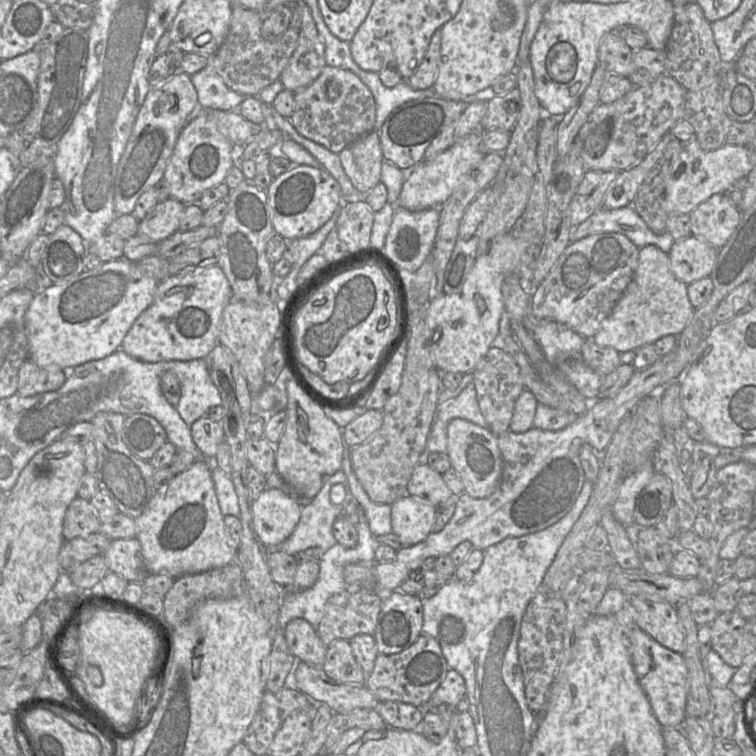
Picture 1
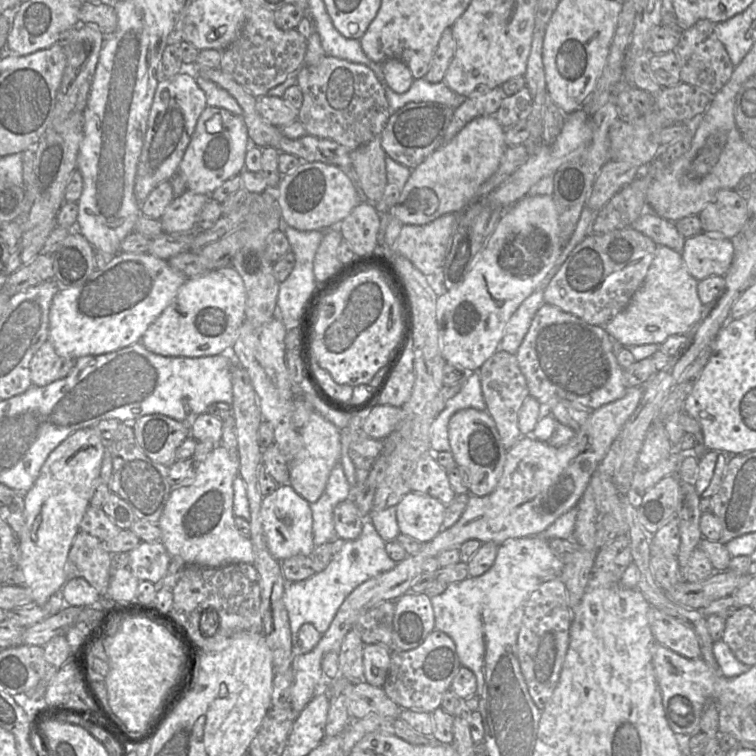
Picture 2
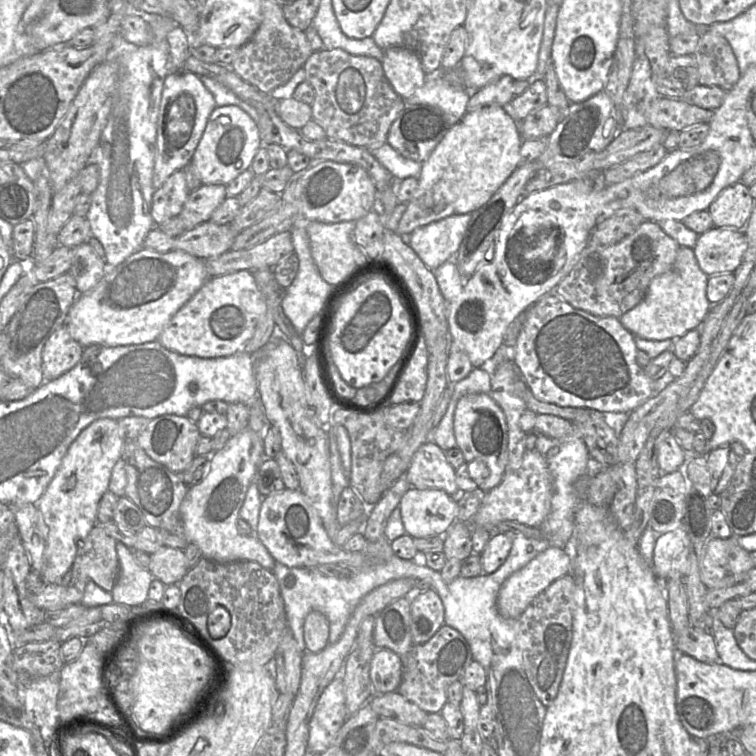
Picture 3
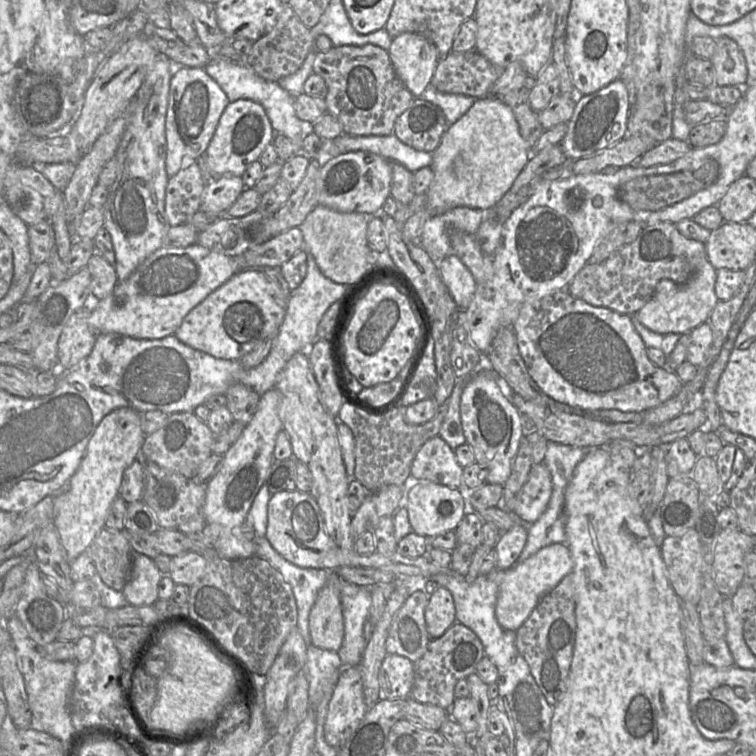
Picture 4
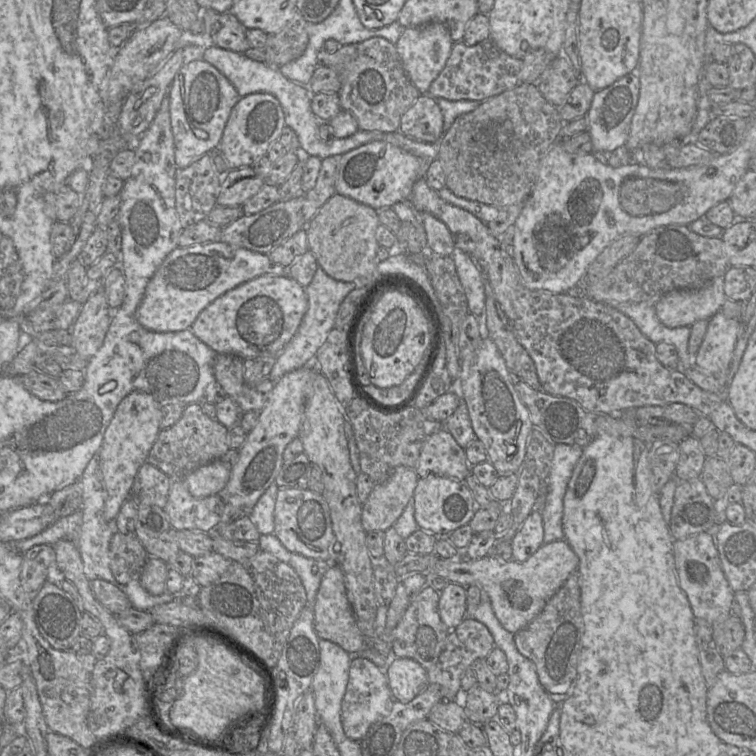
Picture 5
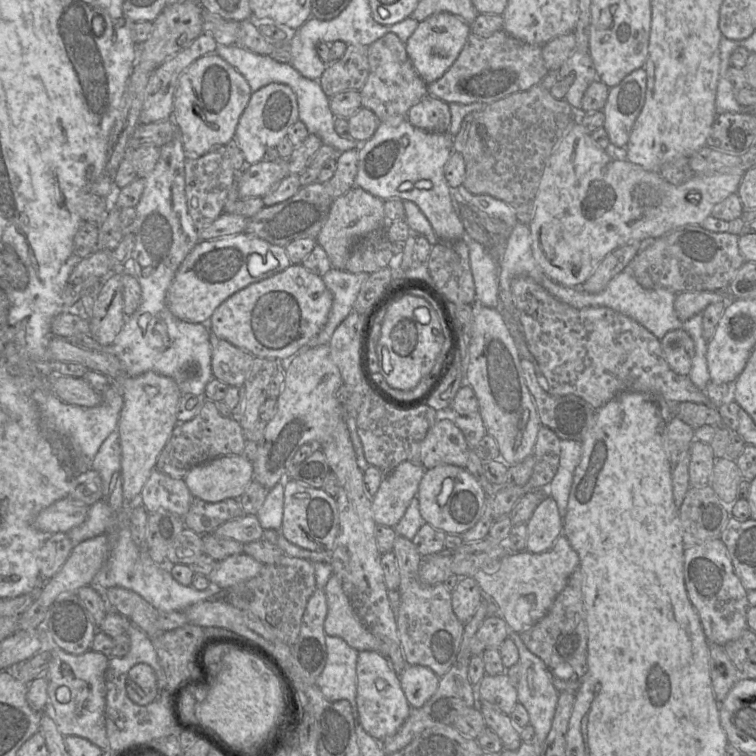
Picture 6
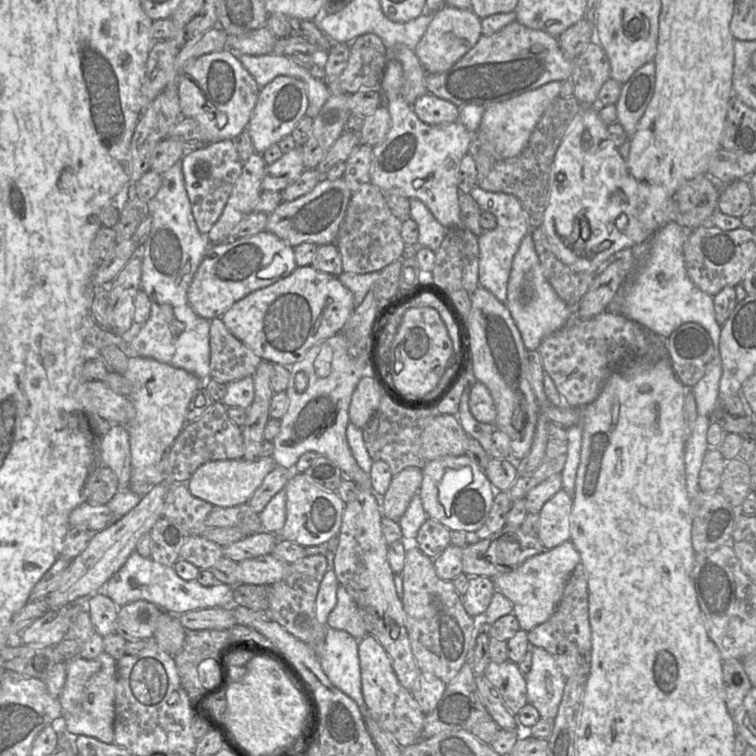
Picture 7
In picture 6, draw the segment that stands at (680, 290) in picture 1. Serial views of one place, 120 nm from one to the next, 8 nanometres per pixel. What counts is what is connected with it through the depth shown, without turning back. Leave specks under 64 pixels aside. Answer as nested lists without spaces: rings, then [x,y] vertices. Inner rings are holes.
[[[728,289],[717,291],[692,291],[676,294],[674,311],[678,319],[686,321],[693,316],[702,313],[705,308],[716,302],[727,303],[730,298]]]

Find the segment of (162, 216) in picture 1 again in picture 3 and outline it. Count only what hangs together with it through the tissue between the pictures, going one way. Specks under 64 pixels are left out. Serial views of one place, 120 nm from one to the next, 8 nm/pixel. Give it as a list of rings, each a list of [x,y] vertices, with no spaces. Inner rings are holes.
[[[207,184],[190,192],[178,217],[186,229],[208,222],[213,211],[227,198],[226,185]]]

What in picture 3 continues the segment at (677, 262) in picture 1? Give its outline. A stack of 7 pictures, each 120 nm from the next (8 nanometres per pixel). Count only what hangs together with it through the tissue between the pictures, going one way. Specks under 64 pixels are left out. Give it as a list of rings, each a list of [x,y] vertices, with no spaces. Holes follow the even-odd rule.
[[[713,227],[698,236],[693,252],[700,269],[710,277],[734,273],[747,247],[743,230]]]

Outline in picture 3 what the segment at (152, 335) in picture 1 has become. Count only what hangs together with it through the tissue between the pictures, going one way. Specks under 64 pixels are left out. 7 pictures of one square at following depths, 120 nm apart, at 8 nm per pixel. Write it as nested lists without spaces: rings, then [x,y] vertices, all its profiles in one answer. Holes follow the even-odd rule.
[[[251,271],[213,276],[173,315],[157,337],[165,348],[183,355],[215,358],[242,351],[267,310]]]

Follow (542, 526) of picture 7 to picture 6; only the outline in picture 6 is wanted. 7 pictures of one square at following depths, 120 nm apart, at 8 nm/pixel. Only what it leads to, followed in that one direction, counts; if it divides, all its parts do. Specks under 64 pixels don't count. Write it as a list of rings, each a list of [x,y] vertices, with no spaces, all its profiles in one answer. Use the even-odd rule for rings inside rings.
[[[544,496],[526,525],[526,550],[531,553],[549,550],[563,534],[563,518],[555,500],[550,496]]]

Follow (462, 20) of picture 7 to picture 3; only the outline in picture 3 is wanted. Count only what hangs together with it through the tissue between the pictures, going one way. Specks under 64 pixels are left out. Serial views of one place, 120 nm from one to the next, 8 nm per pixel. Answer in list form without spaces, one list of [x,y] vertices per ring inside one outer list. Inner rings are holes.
[[[402,47],[386,49],[382,67],[391,86],[403,99],[411,96],[429,77],[418,55]]]

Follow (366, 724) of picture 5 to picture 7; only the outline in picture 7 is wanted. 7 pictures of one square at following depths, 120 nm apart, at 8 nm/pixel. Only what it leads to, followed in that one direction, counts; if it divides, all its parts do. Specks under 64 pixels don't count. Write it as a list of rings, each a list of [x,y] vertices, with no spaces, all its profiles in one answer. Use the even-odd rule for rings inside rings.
[[[367,634],[359,640],[358,657],[362,695],[371,717],[383,730],[389,732],[401,747],[418,742],[421,739],[425,714],[412,693],[399,683],[387,652],[375,637]]]

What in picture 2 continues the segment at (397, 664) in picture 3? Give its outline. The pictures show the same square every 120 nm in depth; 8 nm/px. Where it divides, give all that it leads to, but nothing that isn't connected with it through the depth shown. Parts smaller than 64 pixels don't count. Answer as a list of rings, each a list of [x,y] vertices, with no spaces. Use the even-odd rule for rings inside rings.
[[[365,644],[363,648],[363,680],[375,687],[383,687],[390,667],[390,649],[381,644]]]

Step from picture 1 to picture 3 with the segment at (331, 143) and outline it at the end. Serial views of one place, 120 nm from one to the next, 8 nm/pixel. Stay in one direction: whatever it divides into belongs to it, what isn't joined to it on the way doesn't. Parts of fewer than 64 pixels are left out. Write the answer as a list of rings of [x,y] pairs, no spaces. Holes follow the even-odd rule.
[[[342,49],[314,51],[303,66],[315,91],[312,120],[323,128],[327,138],[369,149],[386,143],[389,129],[405,106],[385,76],[382,62],[368,56],[355,56]]]

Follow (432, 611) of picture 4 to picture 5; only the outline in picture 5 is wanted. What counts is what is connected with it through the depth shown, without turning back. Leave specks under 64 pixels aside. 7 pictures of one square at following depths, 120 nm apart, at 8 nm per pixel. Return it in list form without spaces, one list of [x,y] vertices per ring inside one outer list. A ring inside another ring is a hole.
[[[449,583],[441,592],[438,612],[442,622],[450,629],[456,628],[465,618],[467,610],[466,587]]]

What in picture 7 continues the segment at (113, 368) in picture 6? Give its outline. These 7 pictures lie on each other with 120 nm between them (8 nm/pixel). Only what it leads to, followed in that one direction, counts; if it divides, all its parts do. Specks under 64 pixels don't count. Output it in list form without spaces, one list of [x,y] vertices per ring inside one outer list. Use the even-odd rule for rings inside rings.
[[[129,357],[128,365],[122,374],[132,386],[132,392],[128,396],[135,409],[134,418],[125,425],[129,433],[132,473],[138,469],[157,464],[166,454],[176,437],[187,423],[185,419],[188,403],[198,388],[205,382],[194,374],[172,365],[158,362],[147,357]]]

